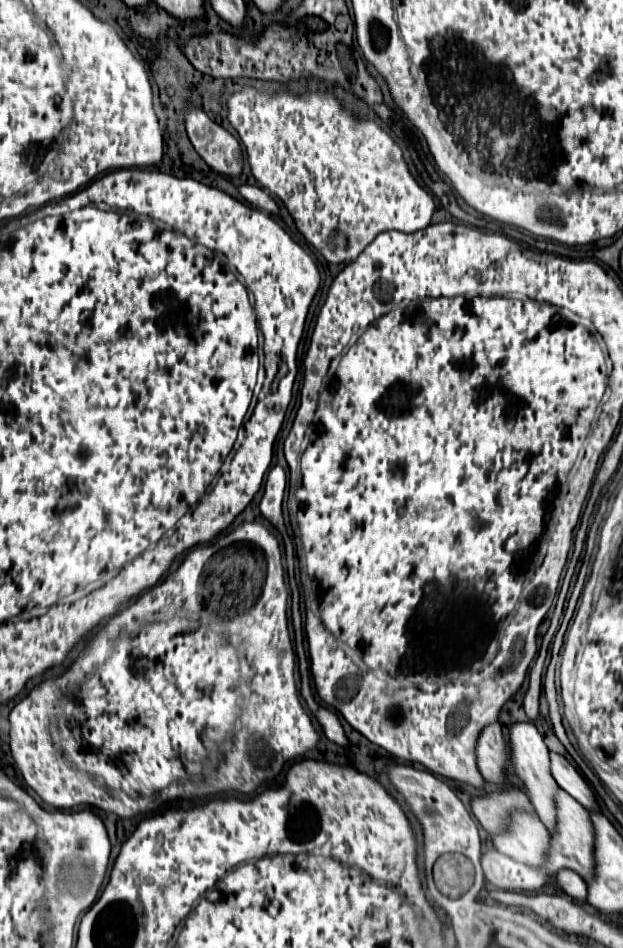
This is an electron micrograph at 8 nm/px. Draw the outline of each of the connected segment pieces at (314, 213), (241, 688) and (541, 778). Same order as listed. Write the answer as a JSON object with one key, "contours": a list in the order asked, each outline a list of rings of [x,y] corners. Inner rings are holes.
{"contours":[[[[246,86],[228,98],[228,120],[246,146],[254,178],[286,204],[298,230],[328,262],[342,264],[356,260],[380,232],[416,232],[430,224],[435,211],[434,196],[412,178],[401,145],[374,122],[356,122],[332,90],[307,89],[304,96],[292,96],[288,92],[270,96]],[[342,156],[344,162],[350,158],[350,166],[342,166]],[[352,158],[358,160],[356,166],[352,166]]],[[[244,522],[234,532],[218,536],[212,544],[198,546],[198,548],[190,550],[186,554],[184,562],[180,564],[180,568],[174,574],[170,574],[160,586],[148,590],[138,602],[134,602],[132,606],[128,606],[120,614],[116,614],[106,624],[106,628],[90,642],[88,650],[66,670],[66,674],[37,685],[24,700],[11,710],[10,748],[12,748],[15,763],[25,784],[34,788],[48,806],[58,804],[58,806],[52,806],[52,808],[72,808],[72,806],[78,806],[78,804],[90,804],[90,806],[98,806],[102,810],[114,812],[120,818],[132,818],[140,812],[154,812],[154,810],[162,808],[164,804],[168,804],[174,798],[194,798],[194,796],[208,796],[208,794],[220,794],[220,792],[250,794],[250,792],[258,790],[264,782],[274,780],[282,772],[282,768],[288,760],[292,760],[296,756],[302,756],[302,752],[308,752],[310,748],[314,748],[320,738],[318,738],[318,734],[312,726],[312,720],[310,720],[308,712],[304,710],[304,706],[300,702],[296,682],[294,682],[294,650],[292,650],[292,640],[288,628],[289,618],[287,616],[289,589],[285,582],[282,559],[280,544],[269,528],[262,526],[262,524],[256,524],[256,522]]],[[[520,722],[520,724],[512,724],[510,726],[510,752],[512,752],[512,766],[516,770],[516,774],[522,778],[530,802],[534,804],[540,820],[544,822],[544,826],[552,832],[552,828],[556,830],[556,790],[560,790],[558,782],[554,780],[552,772],[550,772],[550,754],[548,748],[540,736],[540,732],[536,730],[536,726],[532,722]]]]}

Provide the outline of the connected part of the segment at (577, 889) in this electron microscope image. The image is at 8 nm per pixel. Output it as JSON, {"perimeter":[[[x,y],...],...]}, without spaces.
{"perimeter":[[[558,870],[556,878],[558,878],[558,884],[564,888],[564,892],[568,896],[572,896],[578,902],[586,902],[588,900],[588,886],[576,872],[572,872],[572,870]]]}

